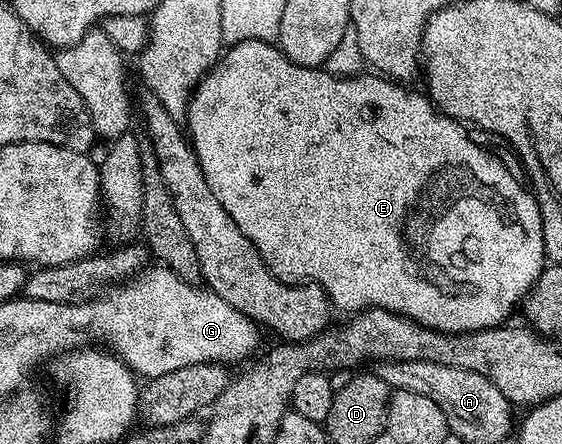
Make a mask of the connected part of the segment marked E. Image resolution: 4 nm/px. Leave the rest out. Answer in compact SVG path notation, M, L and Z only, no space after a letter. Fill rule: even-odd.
M245 40L226 47L225 53L219 61L207 71L207 75L199 81L195 87L195 93L191 95L191 102L187 106L185 115L185 130L189 135L189 141L193 151L194 161L201 164L201 172L205 172L205 180L209 180L209 188L213 188L213 196L221 203L221 208L233 216L233 224L245 232L245 236L257 248L257 252L263 257L263 262L270 268L274 278L288 284L314 284L320 286L327 295L330 305L337 311L358 312L368 308L377 310L388 310L391 314L399 314L402 318L411 318L417 324L427 326L430 330L439 330L443 334L467 334L471 330L487 330L490 326L498 326L506 323L507 318L515 310L515 305L522 303L530 294L532 286L539 279L539 273L545 268L545 251L543 248L543 221L539 204L535 201L534 193L526 185L515 179L515 174L495 154L490 154L479 142L474 142L467 135L468 127L464 123L450 118L449 115L438 109L426 93L418 94L415 90L407 90L406 85L400 84L390 78L380 76L375 72L360 72L352 77L339 77L331 74L326 68L314 66L298 66L293 64L283 55L278 45L261 40Z

